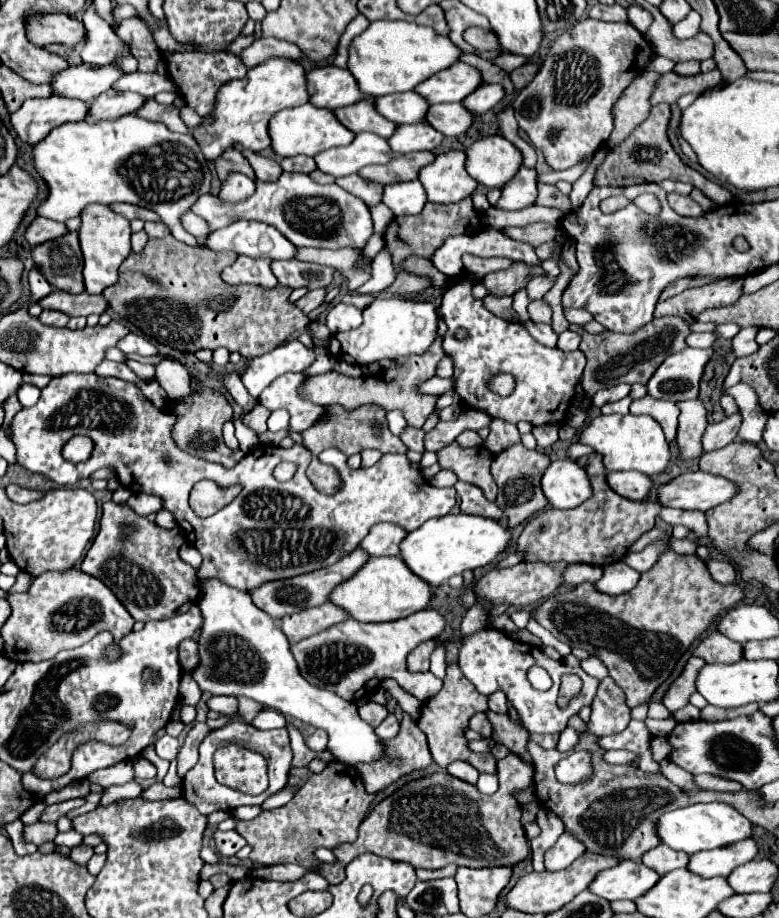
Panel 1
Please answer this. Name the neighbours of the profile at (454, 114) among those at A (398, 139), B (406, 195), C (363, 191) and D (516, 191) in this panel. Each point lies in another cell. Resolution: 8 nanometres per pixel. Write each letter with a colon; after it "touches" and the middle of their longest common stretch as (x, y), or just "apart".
A: touches (434, 128)
B: apart
C: apart
D: apart

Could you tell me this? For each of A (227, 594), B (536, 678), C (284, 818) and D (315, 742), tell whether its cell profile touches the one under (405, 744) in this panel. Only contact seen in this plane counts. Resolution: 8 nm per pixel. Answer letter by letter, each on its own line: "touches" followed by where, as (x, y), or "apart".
A: touches (376, 759)
B: apart
C: touches (362, 781)
D: apart

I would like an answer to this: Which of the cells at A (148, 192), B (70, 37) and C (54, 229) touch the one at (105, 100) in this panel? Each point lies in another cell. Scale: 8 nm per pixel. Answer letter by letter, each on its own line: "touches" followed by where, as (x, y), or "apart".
A: touches (109, 119)
B: apart
C: apart

